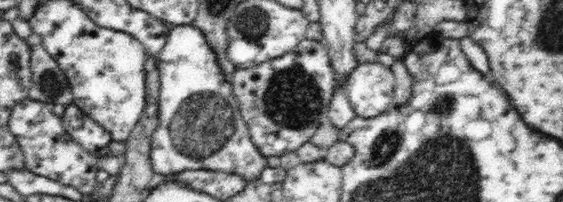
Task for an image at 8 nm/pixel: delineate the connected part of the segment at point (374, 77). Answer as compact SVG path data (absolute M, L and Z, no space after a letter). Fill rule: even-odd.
M359 63L349 75L345 88L356 116L374 118L395 105L395 76L381 63Z

